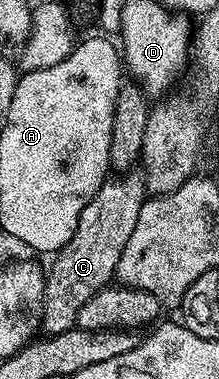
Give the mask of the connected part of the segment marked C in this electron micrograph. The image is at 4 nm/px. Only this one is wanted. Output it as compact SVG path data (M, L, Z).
M124 172L105 180L90 204L82 208L74 236L70 236L67 244L56 251L51 259L52 267L49 265L46 270L40 321L45 335L73 329L78 312L82 312L82 304L115 279L118 260L122 260L122 248L126 248L126 240L130 240L130 232L134 232L134 224L138 224L138 212L142 212L145 197L143 173Z

